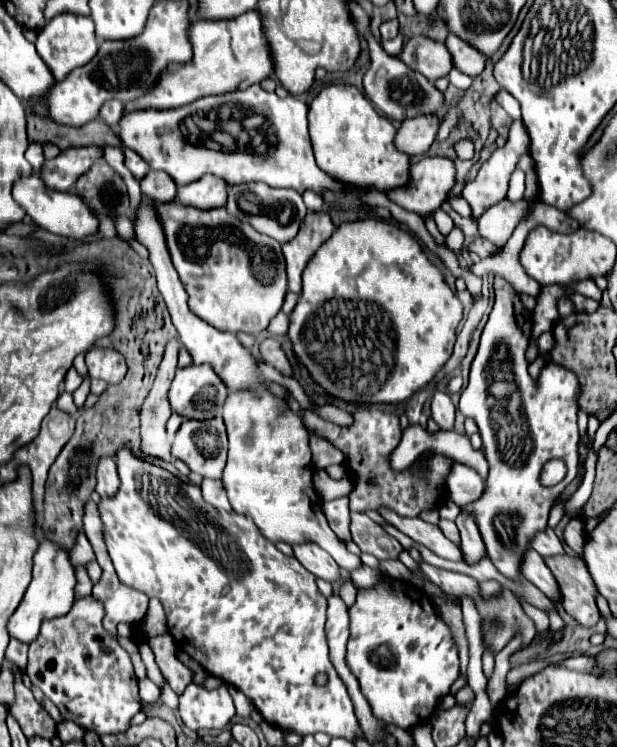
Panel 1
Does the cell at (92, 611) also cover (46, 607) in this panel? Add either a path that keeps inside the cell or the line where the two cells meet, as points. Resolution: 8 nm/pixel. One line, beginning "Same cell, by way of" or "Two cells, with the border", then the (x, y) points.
Two cells, with the border (28, 646), (39, 636), (41, 625), (53, 619), (53, 617), (66, 615), (74, 605), (76, 598)

